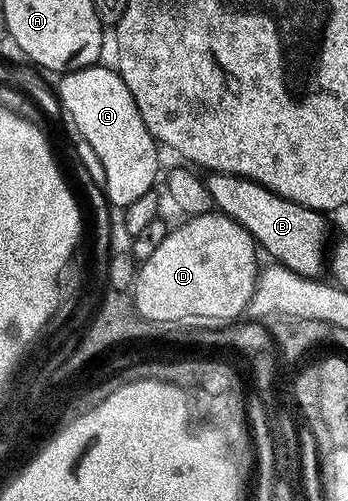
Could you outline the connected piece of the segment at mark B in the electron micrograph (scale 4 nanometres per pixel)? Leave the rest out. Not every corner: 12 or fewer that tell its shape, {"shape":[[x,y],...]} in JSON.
{"shape":[[212,172],[211,203],[280,266],[318,279],[324,215]]}

